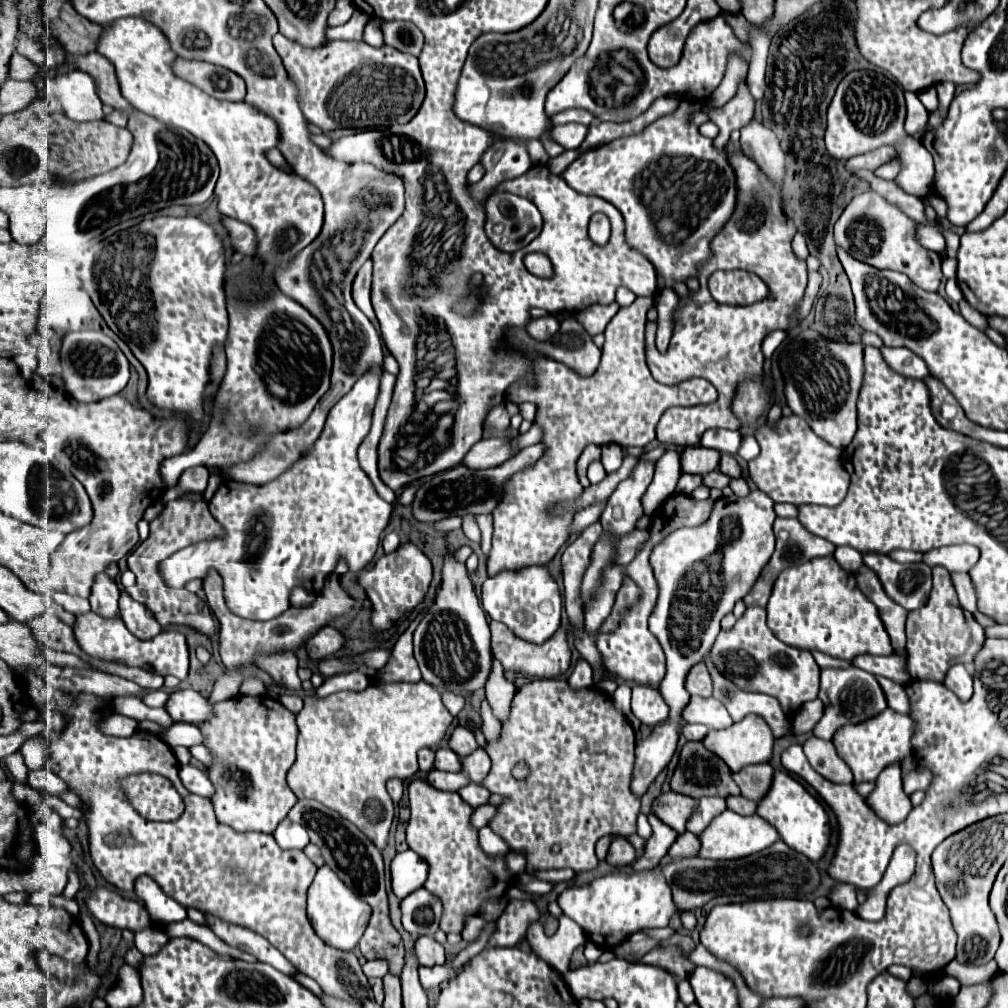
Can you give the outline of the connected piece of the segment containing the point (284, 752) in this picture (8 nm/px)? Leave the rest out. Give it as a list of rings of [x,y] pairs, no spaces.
[[[241,695],[217,703],[215,719],[201,723],[199,729],[207,735],[205,745],[219,757],[219,763],[207,771],[215,783],[215,799],[211,801],[217,819],[237,831],[273,833],[297,799],[285,779],[295,761],[295,715],[267,695],[259,699]]]

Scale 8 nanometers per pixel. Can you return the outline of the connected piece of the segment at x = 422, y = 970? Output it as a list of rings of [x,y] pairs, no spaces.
[[[447,965],[441,966],[433,966],[433,967],[424,967],[419,966],[418,974],[419,979],[421,979],[421,985],[425,987],[425,989],[433,989],[433,987],[439,987],[443,981],[452,977],[452,975],[456,976],[464,966],[459,968],[458,970],[453,971]]]

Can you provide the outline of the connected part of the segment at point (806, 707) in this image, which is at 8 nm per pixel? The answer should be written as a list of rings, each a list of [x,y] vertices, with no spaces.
[[[813,699],[813,701],[803,703],[793,719],[793,733],[797,733],[797,735],[809,733],[813,729],[813,725],[821,719],[821,715],[823,715],[821,699]]]

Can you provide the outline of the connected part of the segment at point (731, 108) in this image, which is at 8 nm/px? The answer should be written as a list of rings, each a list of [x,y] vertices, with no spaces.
[[[743,85],[739,87],[737,95],[729,103],[725,103],[723,107],[711,107],[709,111],[705,111],[709,119],[719,127],[719,135],[715,137],[715,145],[719,149],[725,147],[731,131],[745,127],[753,119],[753,109],[755,109],[755,101],[749,95],[747,85]]]

